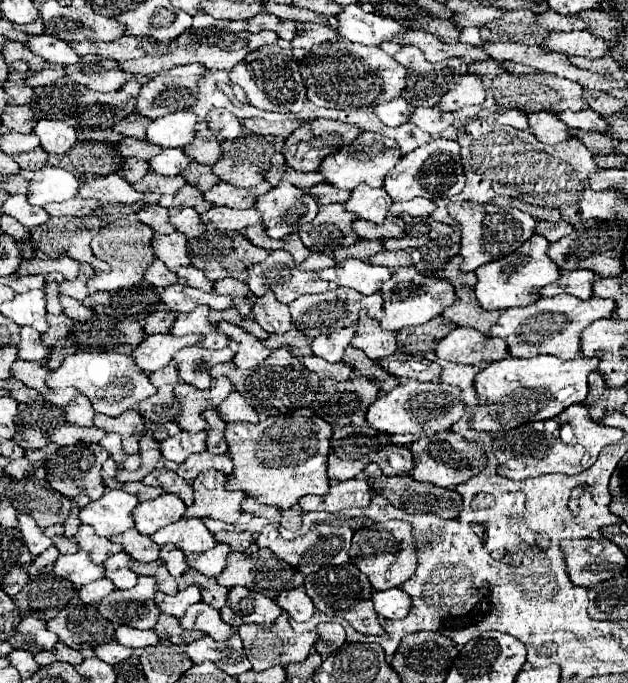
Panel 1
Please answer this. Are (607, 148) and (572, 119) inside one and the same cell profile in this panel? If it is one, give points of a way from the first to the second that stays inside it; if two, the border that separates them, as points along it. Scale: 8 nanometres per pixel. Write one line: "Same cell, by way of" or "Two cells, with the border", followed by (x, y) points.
Two cells, with the border (570, 129), (574, 128), (576, 129), (576, 131), (605, 133)

